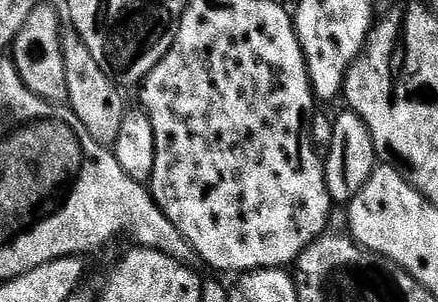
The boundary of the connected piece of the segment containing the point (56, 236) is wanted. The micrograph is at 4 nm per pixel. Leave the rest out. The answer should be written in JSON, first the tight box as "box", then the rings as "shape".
{"box":[18,162,187,275],"shape":[[[86,162],[84,173],[80,173],[62,215],[58,215],[58,219],[50,219],[46,227],[39,228],[36,237],[22,239],[22,243],[18,243],[18,272],[21,275],[58,259],[85,257],[89,251],[100,250],[117,235],[127,235],[135,239],[138,247],[152,248],[179,261],[187,258],[185,239],[154,205],[154,197],[149,190],[132,181],[124,169],[115,166],[111,171],[106,171],[102,163]]]}

